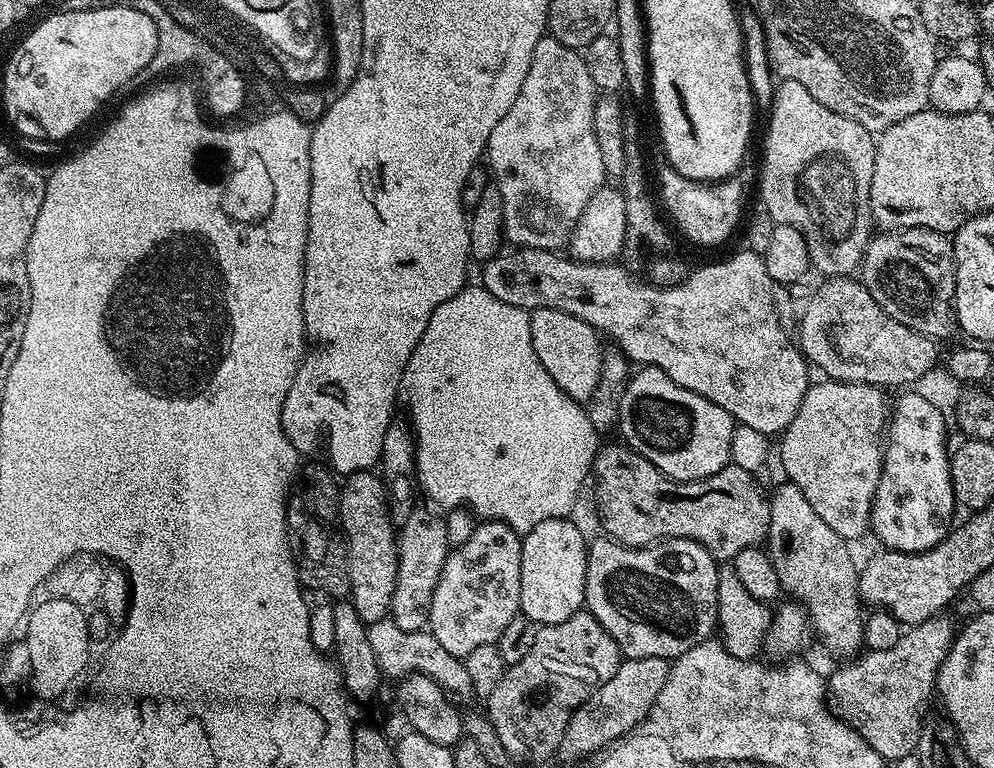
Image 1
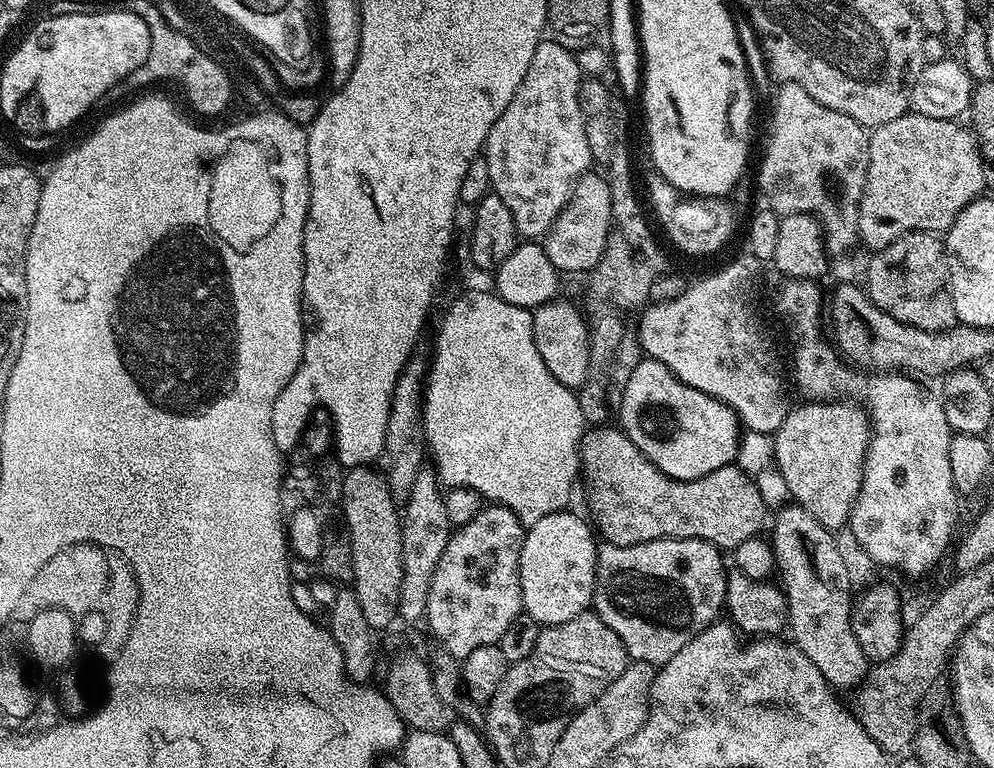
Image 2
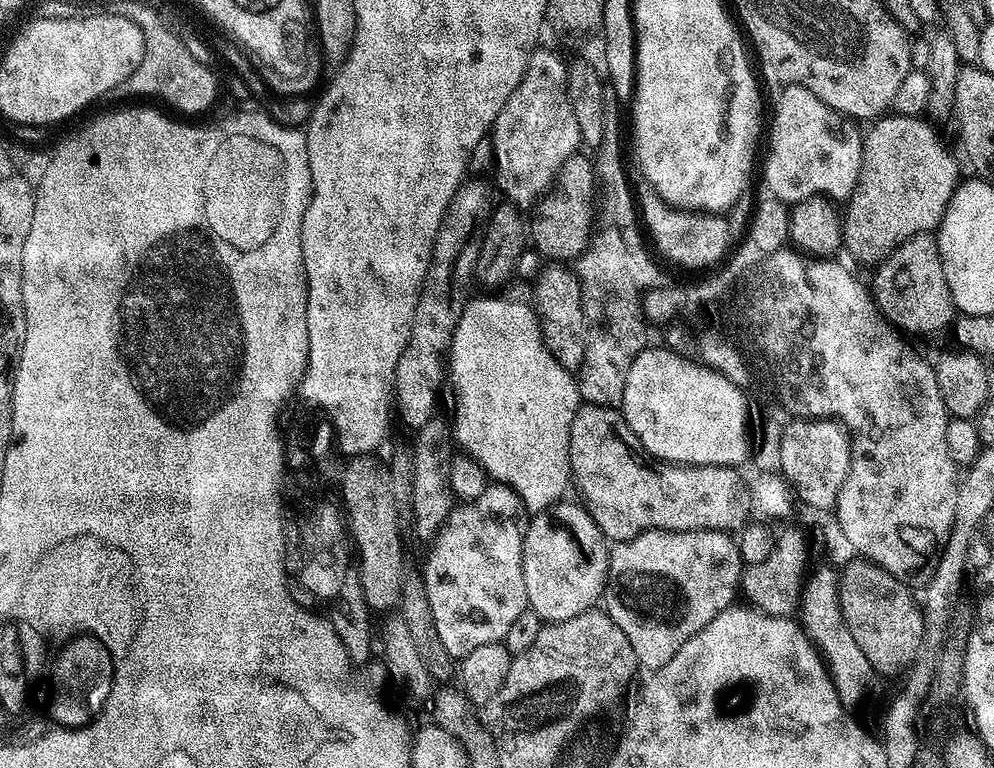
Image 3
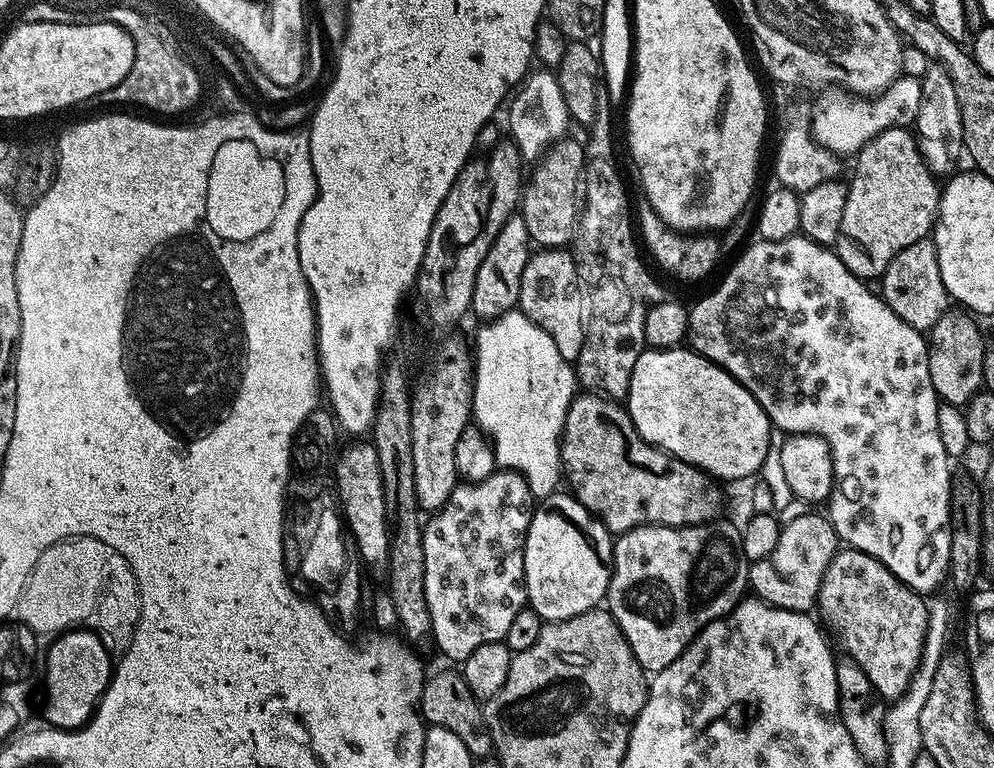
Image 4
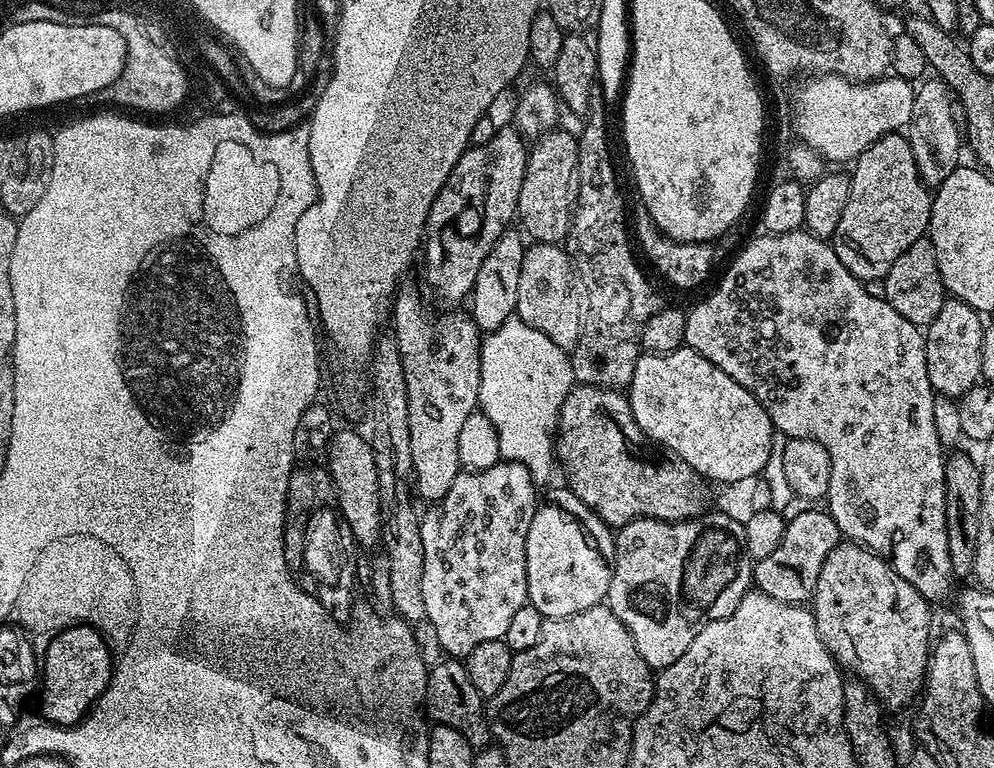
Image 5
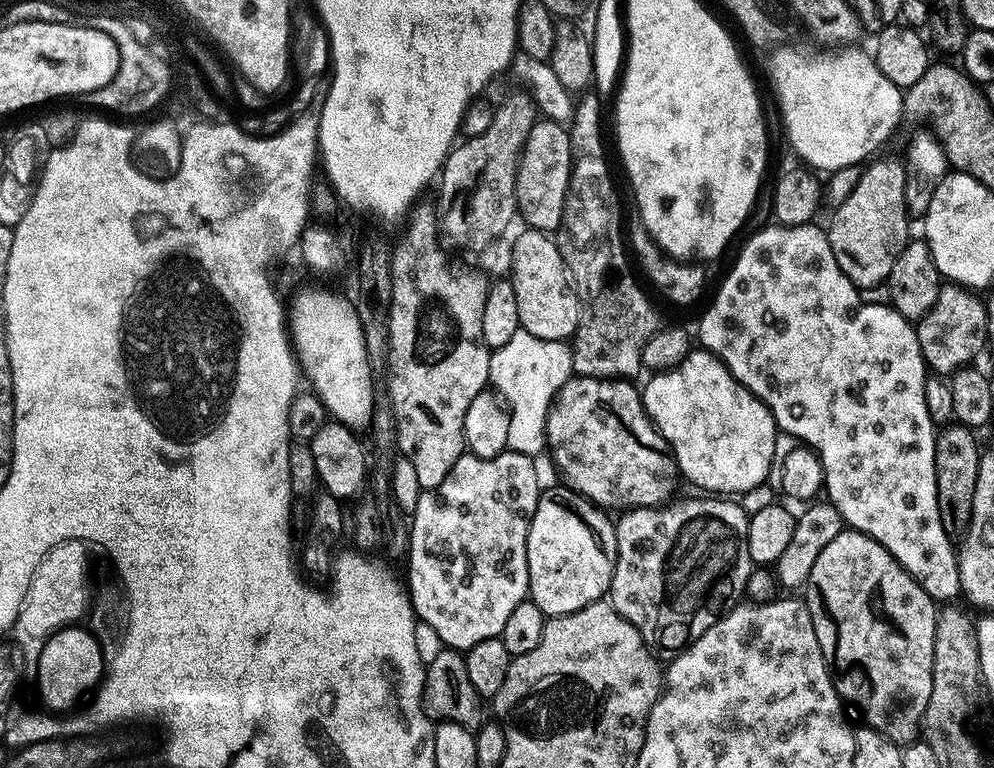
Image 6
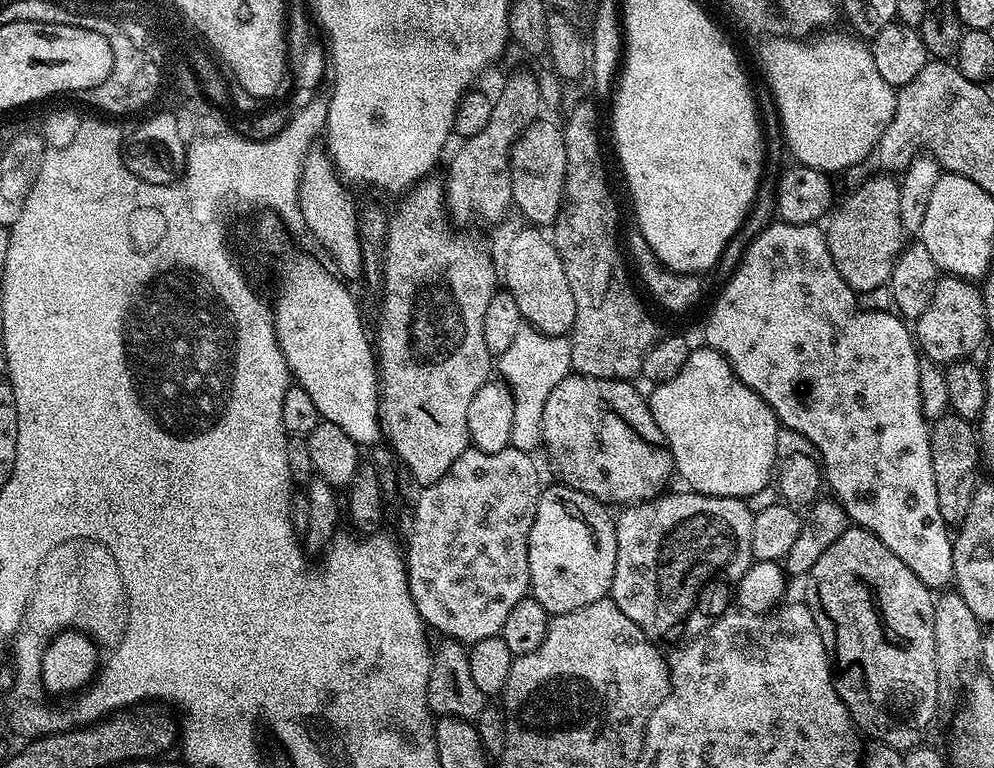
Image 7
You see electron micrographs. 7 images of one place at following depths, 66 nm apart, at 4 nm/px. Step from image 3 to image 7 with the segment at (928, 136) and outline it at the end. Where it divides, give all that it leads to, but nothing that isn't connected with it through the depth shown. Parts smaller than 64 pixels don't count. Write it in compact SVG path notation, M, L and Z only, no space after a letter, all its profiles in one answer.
M876 175L880 176L870 177L865 184L858 185L841 204L839 201L826 223L830 258L834 258L838 274L842 274L842 278L857 294L872 292L875 288L883 289L887 285L892 277L894 262L906 244L906 231L899 220L899 183L891 175Z

